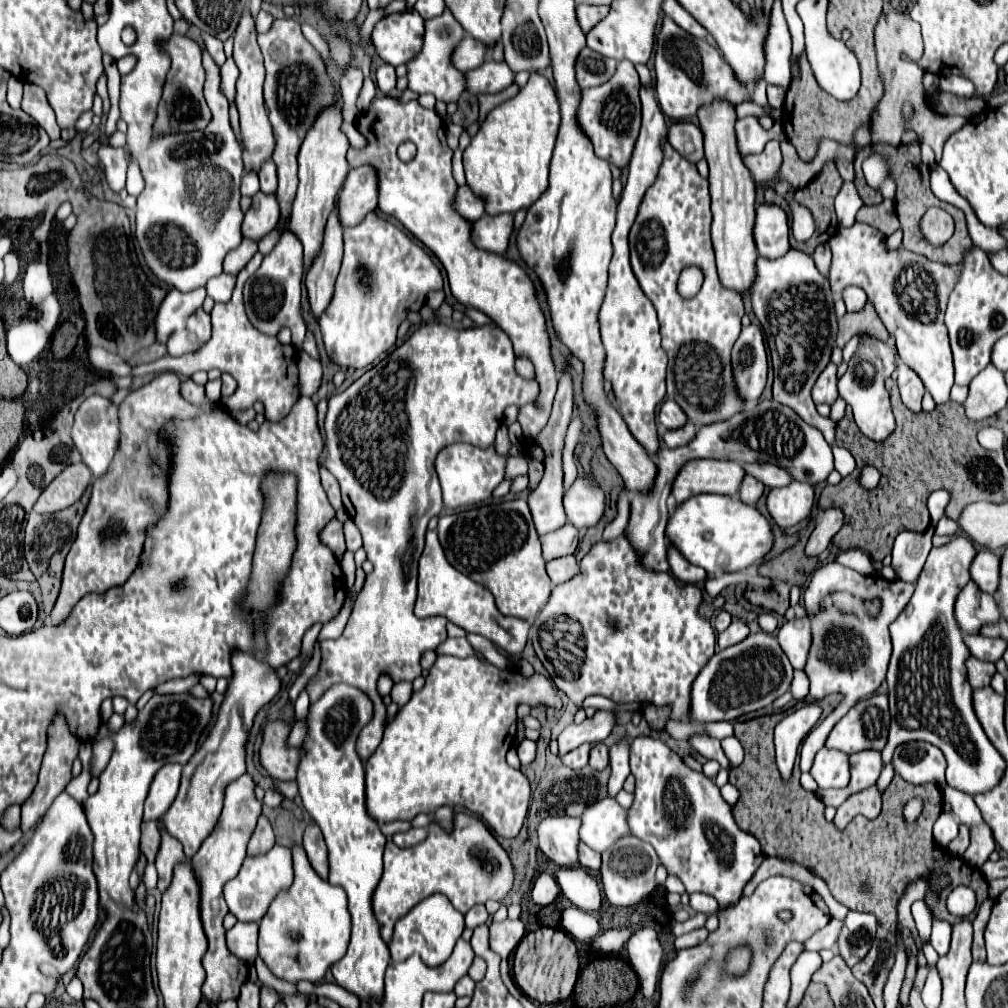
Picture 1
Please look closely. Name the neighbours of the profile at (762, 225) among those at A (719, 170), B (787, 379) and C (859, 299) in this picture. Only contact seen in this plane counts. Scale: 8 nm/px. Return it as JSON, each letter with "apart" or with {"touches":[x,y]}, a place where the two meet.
{"A":{"touches":[752,228]},"B":{"touches":[774,258]},"C":"apart"}

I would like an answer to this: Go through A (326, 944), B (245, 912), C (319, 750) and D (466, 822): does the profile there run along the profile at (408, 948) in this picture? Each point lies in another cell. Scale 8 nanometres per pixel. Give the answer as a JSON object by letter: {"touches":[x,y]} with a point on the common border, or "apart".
{"A":"apart","B":"apart","C":{"touches":[389,952]},"D":{"touches":[419,902]}}

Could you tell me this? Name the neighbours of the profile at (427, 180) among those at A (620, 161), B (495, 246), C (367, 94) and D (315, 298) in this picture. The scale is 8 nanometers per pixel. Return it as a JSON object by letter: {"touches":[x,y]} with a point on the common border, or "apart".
{"A":"apart","B":{"touches":[481,248]},"C":{"touches":[369,104]},"D":"apart"}

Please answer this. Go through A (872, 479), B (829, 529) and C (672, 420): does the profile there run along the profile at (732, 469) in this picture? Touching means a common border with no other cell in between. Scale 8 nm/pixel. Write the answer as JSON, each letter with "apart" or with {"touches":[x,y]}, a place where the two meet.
{"A":"apart","B":"apart","C":"apart"}

